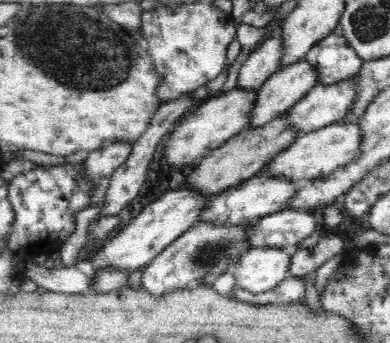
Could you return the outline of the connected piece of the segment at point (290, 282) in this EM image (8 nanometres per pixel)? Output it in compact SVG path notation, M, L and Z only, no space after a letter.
M287 277L281 281L272 290L263 292L262 294L252 294L242 288L233 287L233 290L228 294L229 297L235 300L241 300L246 303L254 305L264 305L281 303L287 304L289 302L297 302L304 299L305 292L305 278L301 277Z

